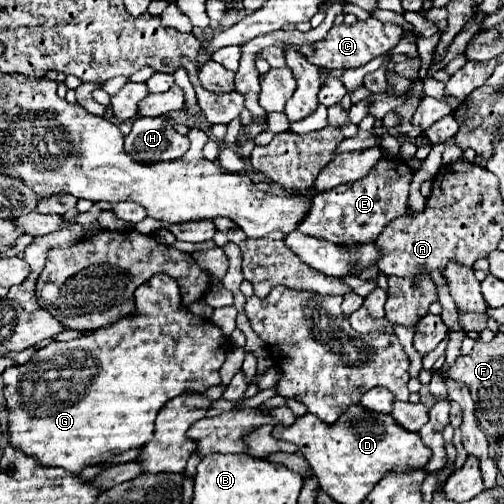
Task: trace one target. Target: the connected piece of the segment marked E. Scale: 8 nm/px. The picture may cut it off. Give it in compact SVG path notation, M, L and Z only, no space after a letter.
M380 158L378 164L368 172L368 176L352 184L342 184L328 192L314 194L310 212L306 212L306 218L298 224L298 230L308 236L322 238L334 244L352 246L360 242L374 242L388 222L410 214L408 206L410 182L412 182L412 170L408 164L398 160L398 172L396 172L394 158Z

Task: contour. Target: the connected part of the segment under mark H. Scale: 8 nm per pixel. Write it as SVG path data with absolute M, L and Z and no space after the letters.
M136 118L132 132L124 138L124 150L136 162L162 162L182 158L188 138L178 134L164 118Z

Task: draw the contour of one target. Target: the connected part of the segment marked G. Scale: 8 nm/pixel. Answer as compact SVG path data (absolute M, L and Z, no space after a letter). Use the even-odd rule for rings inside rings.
M156 274L138 288L134 298L138 306L136 316L98 328L84 338L52 342L46 348L40 348L24 366L6 368L2 380L12 448L36 458L42 466L64 468L76 474L84 466L100 464L110 456L150 442L158 410L174 396L184 390L206 392L210 386L220 384L218 370L224 364L228 340L210 320L198 318L180 308L176 280L166 274Z

